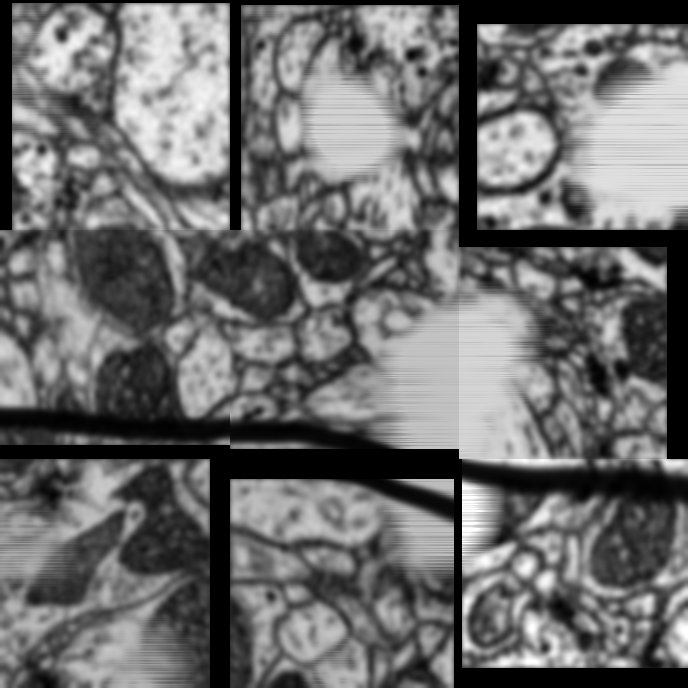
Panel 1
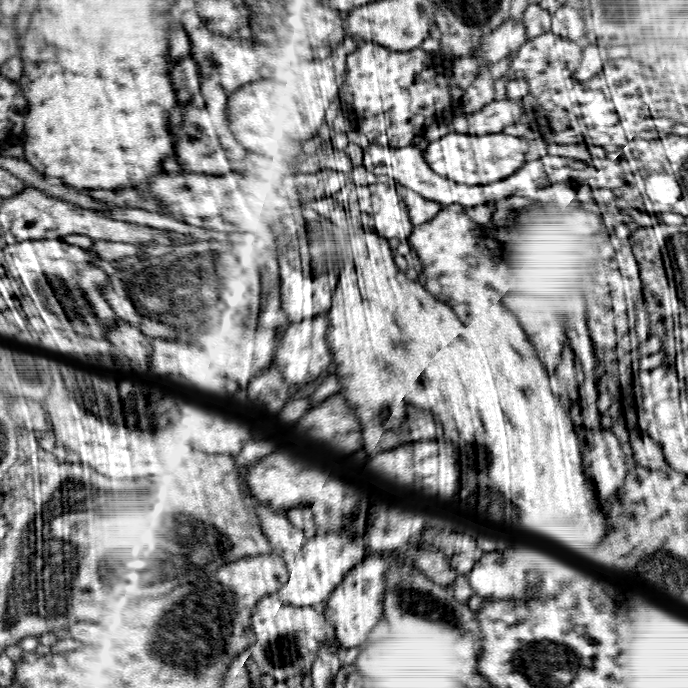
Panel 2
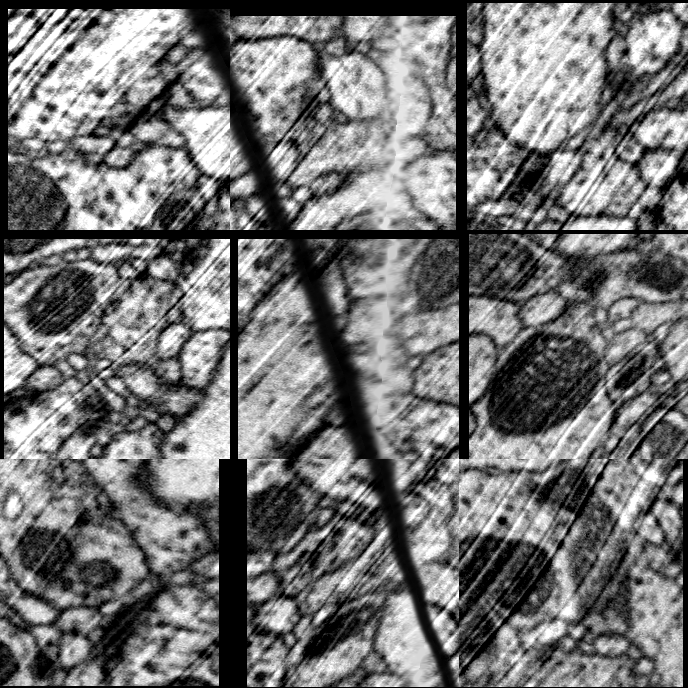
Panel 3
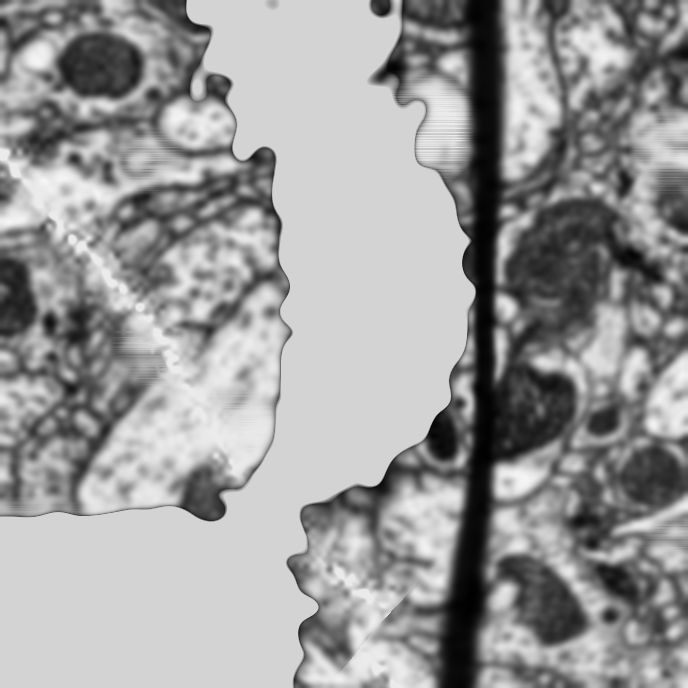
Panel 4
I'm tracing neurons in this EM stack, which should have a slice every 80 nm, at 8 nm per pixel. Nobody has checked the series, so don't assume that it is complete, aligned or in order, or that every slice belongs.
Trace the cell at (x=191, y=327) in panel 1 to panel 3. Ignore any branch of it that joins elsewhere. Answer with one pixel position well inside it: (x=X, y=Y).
(x=546, y=307)

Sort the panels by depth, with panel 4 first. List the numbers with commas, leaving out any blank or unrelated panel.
4, 1, 2, 3

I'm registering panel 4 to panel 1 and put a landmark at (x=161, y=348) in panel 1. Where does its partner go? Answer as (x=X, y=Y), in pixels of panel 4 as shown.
(x=530, y=312)

